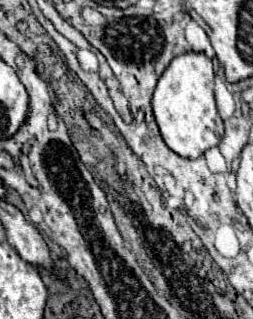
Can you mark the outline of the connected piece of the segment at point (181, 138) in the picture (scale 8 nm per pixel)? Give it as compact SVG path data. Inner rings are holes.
M187 52L167 66L153 92L151 106L165 144L183 158L199 158L223 138L223 120L213 98L213 62L205 54Z

